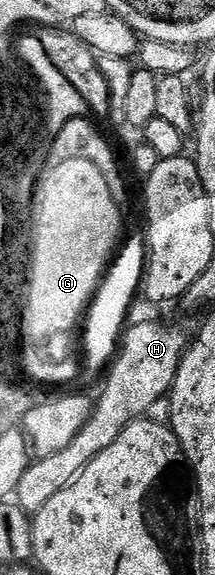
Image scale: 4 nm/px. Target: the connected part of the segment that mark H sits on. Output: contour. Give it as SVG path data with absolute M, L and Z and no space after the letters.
M142 321L139 325L132 325L125 330L121 338L120 348L105 374L105 377L107 376L106 386L103 387L98 401L96 397L96 404L93 406L90 418L86 420L84 427L76 435L76 439L72 439L72 443L69 443L64 450L30 463L24 471L16 492L16 504L25 513L29 515L37 513L44 507L44 503L48 503L48 499L52 499L52 495L56 495L56 491L64 491L64 487L68 487L76 480L88 467L88 463L96 459L96 455L100 455L105 449L112 447L116 439L120 439L123 429L127 429L132 422L145 418L149 414L152 403L156 403L156 399L167 396L174 386L182 355L188 348L188 337L185 337L176 326L161 325L158 321Z

